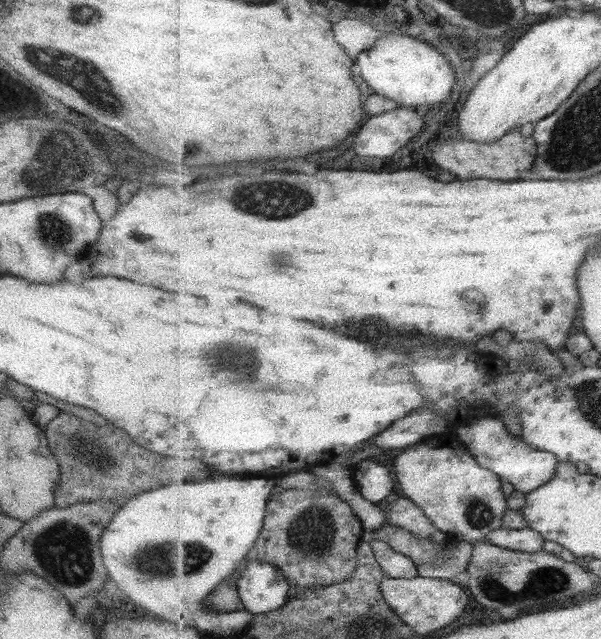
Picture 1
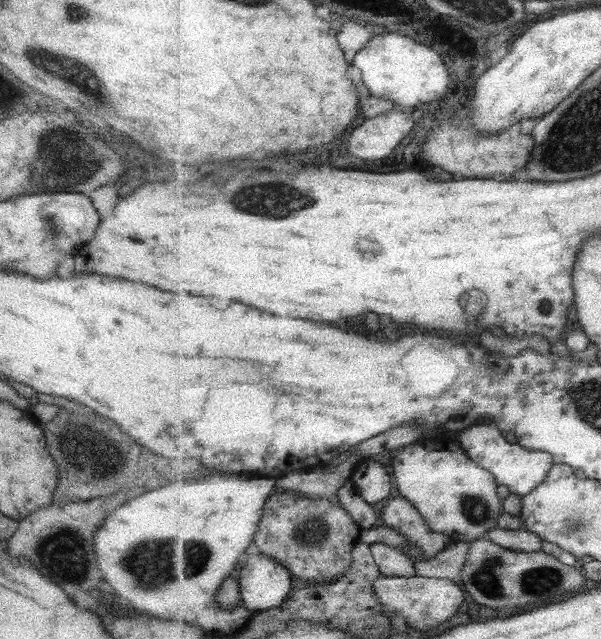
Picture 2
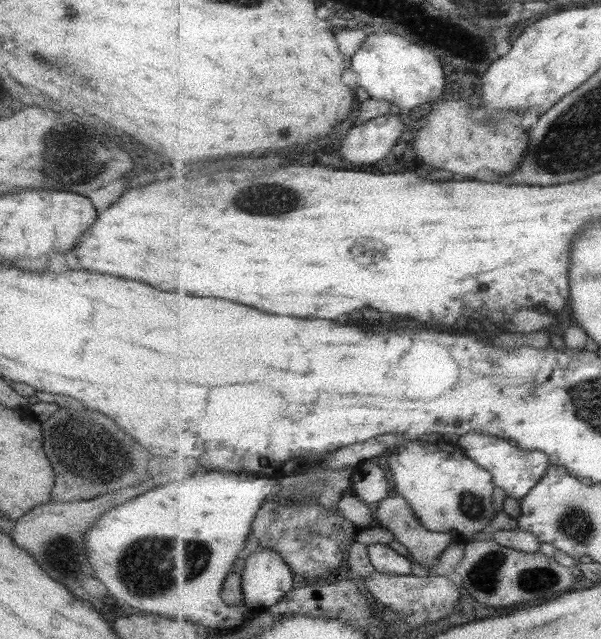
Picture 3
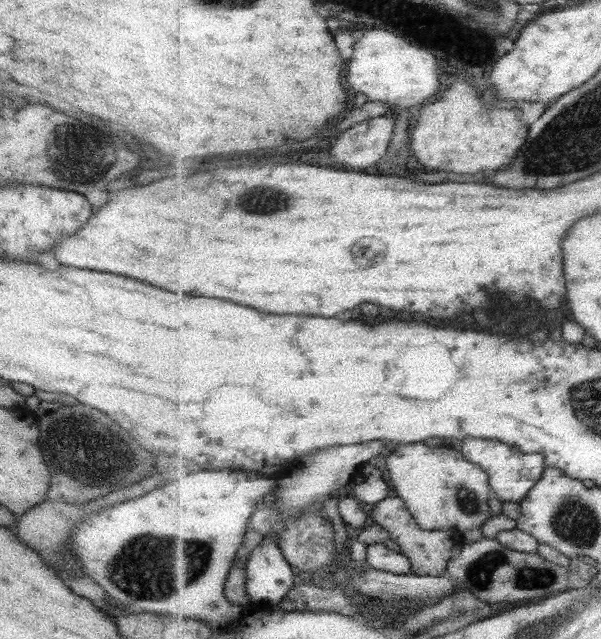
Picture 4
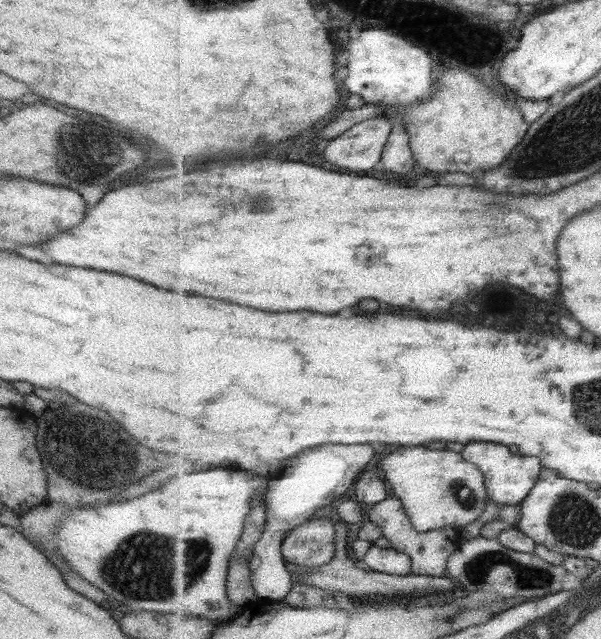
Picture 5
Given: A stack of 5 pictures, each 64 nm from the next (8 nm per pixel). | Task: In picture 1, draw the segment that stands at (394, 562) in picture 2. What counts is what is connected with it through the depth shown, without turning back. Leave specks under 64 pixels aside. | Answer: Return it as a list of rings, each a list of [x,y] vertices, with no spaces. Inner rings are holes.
[[[381,539],[371,540],[376,559],[390,578],[413,579],[419,576],[417,564],[411,557],[397,552],[387,541]]]

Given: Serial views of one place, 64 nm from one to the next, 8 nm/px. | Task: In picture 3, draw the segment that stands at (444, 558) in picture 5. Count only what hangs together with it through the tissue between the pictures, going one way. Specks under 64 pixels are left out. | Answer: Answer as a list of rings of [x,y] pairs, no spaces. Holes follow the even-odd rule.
[[[403,495],[387,497],[379,502],[376,509],[376,518],[381,526],[388,528],[395,534],[397,542],[403,544],[409,550],[410,558],[419,562],[422,566],[434,566],[436,560],[449,548],[453,542],[451,533],[433,532],[427,530],[422,520],[415,514],[409,501]]]

